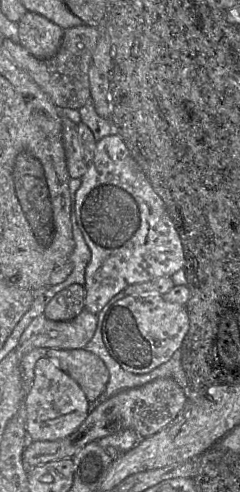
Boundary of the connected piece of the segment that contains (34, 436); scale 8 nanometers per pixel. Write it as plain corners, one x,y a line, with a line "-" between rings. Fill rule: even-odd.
40,358
31,385
25,387
26,434
31,441
54,441
72,434
88,415
89,402
77,382
49,358

